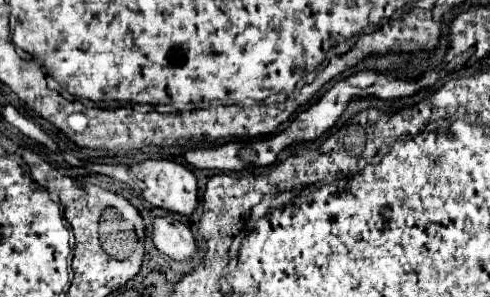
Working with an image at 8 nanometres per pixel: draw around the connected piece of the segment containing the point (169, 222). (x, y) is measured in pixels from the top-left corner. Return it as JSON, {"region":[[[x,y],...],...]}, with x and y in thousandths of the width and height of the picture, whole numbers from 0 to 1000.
{"region":[[[324,727],[312,741],[308,808],[320,842],[357,875],[386,875],[402,842],[386,761],[349,727]]]}

